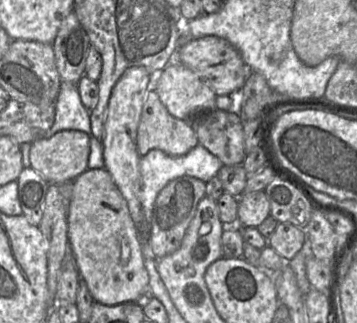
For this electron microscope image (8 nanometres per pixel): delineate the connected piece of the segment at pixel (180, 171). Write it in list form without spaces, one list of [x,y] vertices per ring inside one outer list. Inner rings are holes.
[[[200,143],[187,154],[182,156],[169,156],[161,150],[153,149],[150,150],[145,156],[141,157],[139,163],[141,178],[139,200],[144,215],[144,226],[141,229],[143,238],[146,239],[150,231],[156,197],[171,180],[182,176],[190,176],[207,183],[211,178],[217,175],[222,166],[223,163]]]

